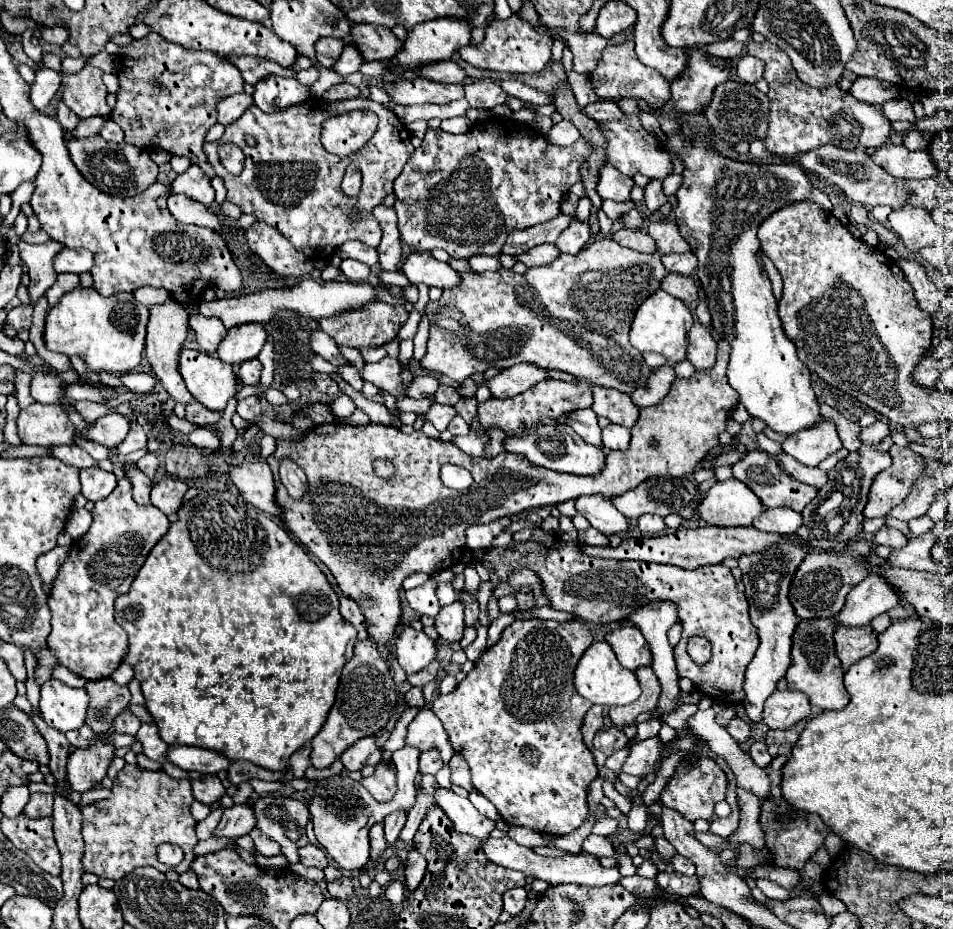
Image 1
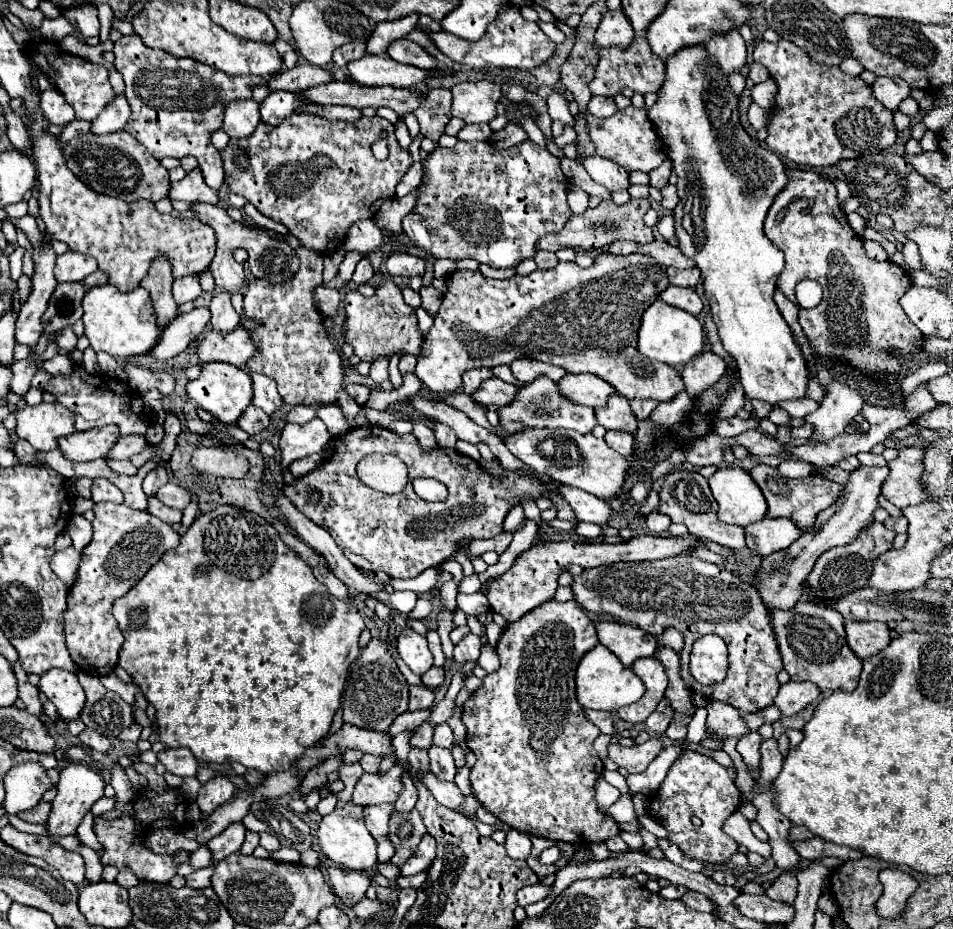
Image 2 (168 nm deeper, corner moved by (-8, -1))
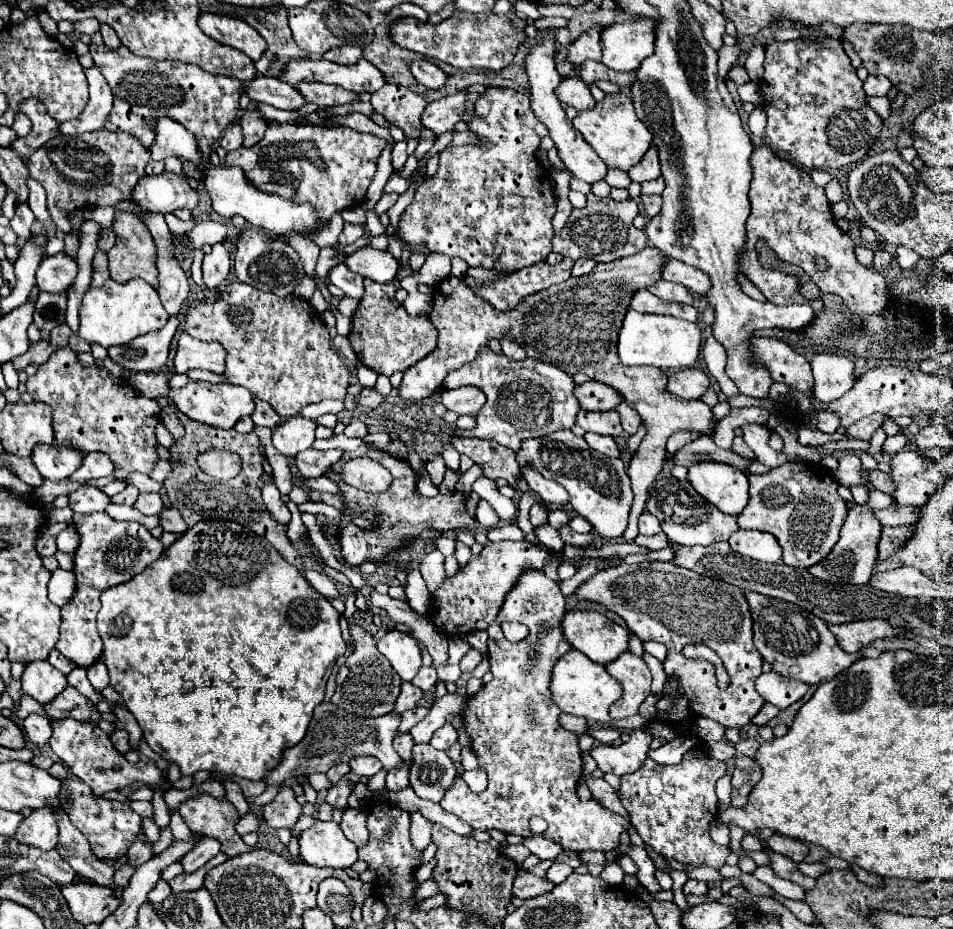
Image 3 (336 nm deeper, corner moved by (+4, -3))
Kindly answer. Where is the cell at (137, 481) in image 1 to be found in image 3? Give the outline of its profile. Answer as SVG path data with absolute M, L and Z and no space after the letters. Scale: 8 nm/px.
M172 506L172 508L164 508L164 510L158 514L158 518L160 518L160 526L162 526L164 530L168 530L168 532L180 534L180 532L184 532L184 530L188 528L186 522L180 518L178 510L174 510L174 506Z

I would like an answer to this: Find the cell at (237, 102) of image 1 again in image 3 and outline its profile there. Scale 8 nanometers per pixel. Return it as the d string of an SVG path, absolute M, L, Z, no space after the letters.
M234 122L234 124L230 124L228 126L228 130L224 130L224 134L222 134L222 138L220 138L220 146L224 148L224 150L238 150L240 146L242 146L242 142L244 142L244 134L242 134L242 128L240 128L240 124L238 122Z

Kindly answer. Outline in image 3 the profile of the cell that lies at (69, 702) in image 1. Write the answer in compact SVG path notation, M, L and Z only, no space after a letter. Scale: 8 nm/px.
M36 660L26 664L26 670L22 674L22 692L32 696L42 706L52 702L66 686L66 676L58 672L50 662Z

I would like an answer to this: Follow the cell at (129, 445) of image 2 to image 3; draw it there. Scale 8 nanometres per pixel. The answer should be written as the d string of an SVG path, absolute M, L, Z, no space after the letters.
M92 452L92 454L84 456L82 466L70 478L76 480L76 482L88 482L92 478L110 476L112 470L114 470L114 464L112 464L112 460L108 456L104 456L100 452Z

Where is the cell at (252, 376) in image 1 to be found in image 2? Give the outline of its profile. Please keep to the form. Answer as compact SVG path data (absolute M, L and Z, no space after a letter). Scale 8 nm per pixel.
M250 374L252 382L254 382L254 398L252 404L262 408L268 416L274 416L280 408L282 408L282 400L280 394L276 390L276 382L264 374Z

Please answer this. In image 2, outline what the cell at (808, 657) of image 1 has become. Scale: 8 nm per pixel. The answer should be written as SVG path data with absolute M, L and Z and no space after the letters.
M798 600L790 610L772 610L772 630L784 660L784 670L792 680L814 682L824 694L836 688L844 692L852 692L856 688L862 660L848 648L844 618L836 610L816 606L808 600Z

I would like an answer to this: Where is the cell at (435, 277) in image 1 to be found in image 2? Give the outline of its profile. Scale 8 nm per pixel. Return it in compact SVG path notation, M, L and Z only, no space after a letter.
M392 252L386 258L386 270L390 276L402 276L402 278L422 276L424 274L424 260L418 256L404 254L404 252Z

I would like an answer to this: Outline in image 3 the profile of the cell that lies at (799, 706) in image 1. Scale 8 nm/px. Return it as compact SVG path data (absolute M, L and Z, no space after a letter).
M772 670L768 674L762 674L756 680L756 690L760 692L760 696L766 702L770 702L776 708L784 710L784 708L788 708L790 704L794 704L796 700L800 700L806 694L808 684L792 680L792 678L784 678L784 676L780 676Z

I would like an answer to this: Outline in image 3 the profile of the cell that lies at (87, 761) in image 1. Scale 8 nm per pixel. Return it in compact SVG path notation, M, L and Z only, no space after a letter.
M48 806L36 808L28 818L22 820L18 832L14 834L18 842L36 846L40 850L52 850L58 844L58 820L54 810Z

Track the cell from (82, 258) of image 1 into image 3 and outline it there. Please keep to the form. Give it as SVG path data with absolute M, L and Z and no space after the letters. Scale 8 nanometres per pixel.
M66 252L46 256L36 270L36 284L44 292L66 292L78 274L78 264Z

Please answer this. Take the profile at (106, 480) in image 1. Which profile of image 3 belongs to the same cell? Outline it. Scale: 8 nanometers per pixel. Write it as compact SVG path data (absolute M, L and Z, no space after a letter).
M82 486L82 488L78 488L76 492L70 494L70 508L74 512L92 514L92 512L106 510L108 504L110 504L110 498L94 486Z

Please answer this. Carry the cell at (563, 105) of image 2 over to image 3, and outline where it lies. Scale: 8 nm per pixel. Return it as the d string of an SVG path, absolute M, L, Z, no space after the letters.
M542 34L542 36L544 36L544 40L538 46L534 46L530 50L530 54L526 56L526 72L528 72L528 78L530 78L530 104L532 104L532 112L548 128L550 138L554 140L554 144L558 148L558 154L562 158L564 166L572 172L572 176L576 176L576 178L580 178L580 180L584 180L588 184L600 182L600 180L604 180L608 168L598 158L598 154L584 142L584 138L580 138L580 132L576 132L572 122L566 118L564 108L560 106L560 100L556 96L556 86L560 84L562 78L560 78L560 74L556 72L556 66L554 66L554 58L556 58L554 40L548 34Z

